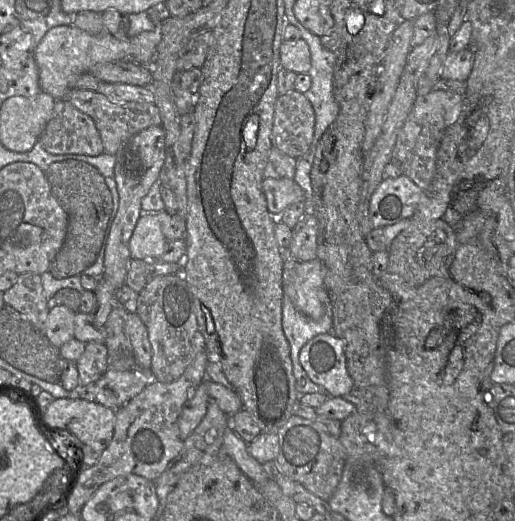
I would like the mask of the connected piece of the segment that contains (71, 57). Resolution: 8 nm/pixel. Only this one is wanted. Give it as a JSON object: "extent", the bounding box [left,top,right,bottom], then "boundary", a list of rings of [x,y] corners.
{"extent":[35,25,161,100],"boundary":[[[73,25],[51,28],[35,48],[35,62],[39,72],[41,91],[50,94],[56,100],[64,99],[75,88],[75,81],[98,63],[128,61],[148,66],[155,61],[157,47],[161,41],[160,28],[145,31],[133,37],[120,39],[107,31],[90,34]]]}

